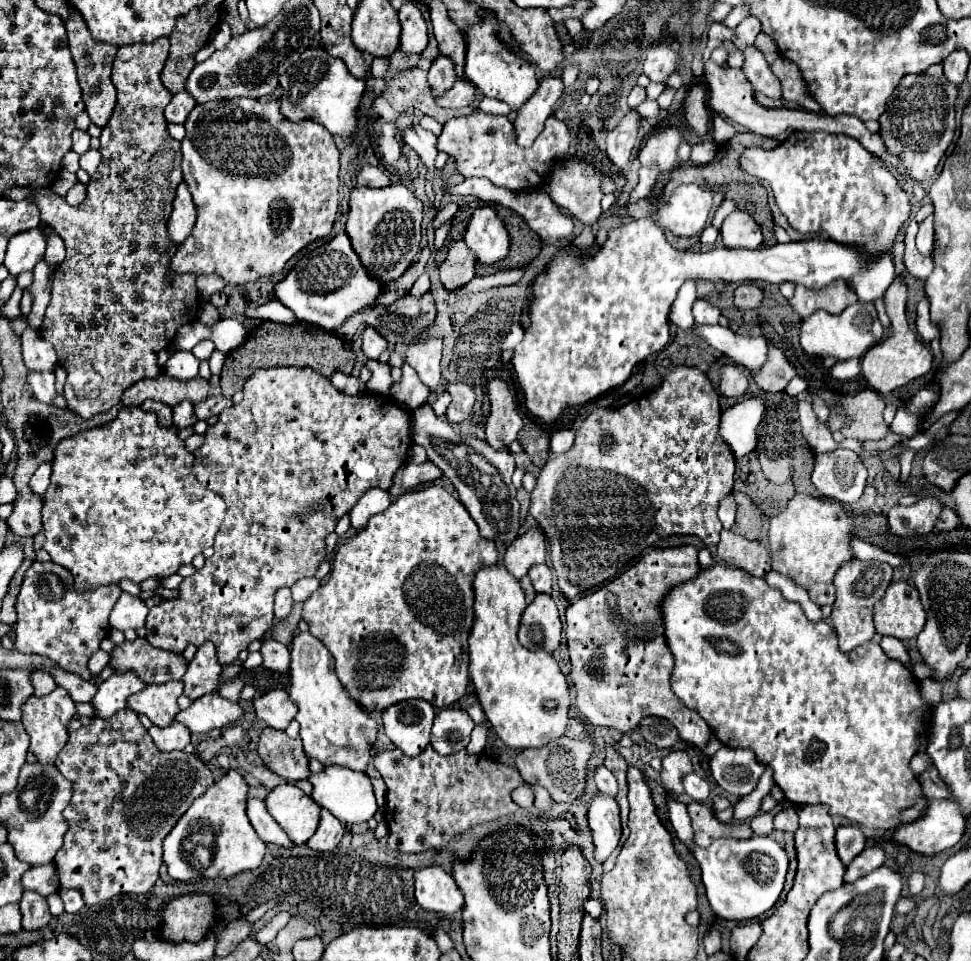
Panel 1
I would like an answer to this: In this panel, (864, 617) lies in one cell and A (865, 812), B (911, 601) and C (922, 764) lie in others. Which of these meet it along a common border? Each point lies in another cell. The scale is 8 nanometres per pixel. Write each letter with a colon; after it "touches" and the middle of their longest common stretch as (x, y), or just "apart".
A: touches (838, 640)
B: touches (872, 607)
C: apart

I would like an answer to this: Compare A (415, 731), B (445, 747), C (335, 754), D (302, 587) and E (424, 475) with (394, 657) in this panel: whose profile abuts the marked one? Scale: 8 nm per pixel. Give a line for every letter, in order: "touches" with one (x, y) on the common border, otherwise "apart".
A: touches (410, 699)
B: touches (449, 706)
C: touches (336, 673)
D: touches (313, 592)
E: touches (400, 495)

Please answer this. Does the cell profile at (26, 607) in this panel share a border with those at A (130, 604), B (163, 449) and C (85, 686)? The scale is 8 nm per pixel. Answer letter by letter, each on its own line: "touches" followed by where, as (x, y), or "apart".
A: touches (111, 610)
B: touches (73, 579)
C: touches (74, 673)

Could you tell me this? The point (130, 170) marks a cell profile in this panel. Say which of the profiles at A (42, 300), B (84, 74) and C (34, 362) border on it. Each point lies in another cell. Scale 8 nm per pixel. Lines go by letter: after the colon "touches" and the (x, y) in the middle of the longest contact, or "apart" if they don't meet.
A: touches (49, 300)
B: touches (115, 104)
C: touches (50, 344)

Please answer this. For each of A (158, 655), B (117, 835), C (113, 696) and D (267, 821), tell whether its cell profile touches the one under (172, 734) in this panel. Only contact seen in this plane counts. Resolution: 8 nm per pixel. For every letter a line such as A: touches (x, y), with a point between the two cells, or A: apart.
A: apart
B: touches (158, 747)
C: apart
D: apart

